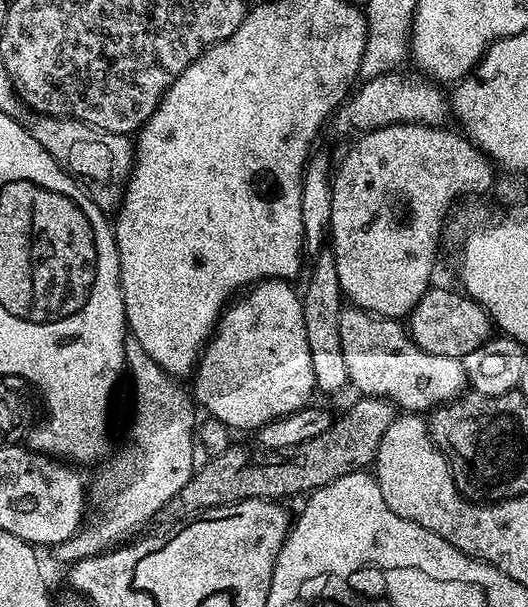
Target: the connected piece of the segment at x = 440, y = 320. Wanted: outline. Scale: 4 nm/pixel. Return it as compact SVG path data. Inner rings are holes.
M432 286L422 295L408 317L408 331L413 336L414 343L419 344L428 354L461 358L472 354L476 346L483 344L492 335L492 321L486 309L478 301L458 292Z

